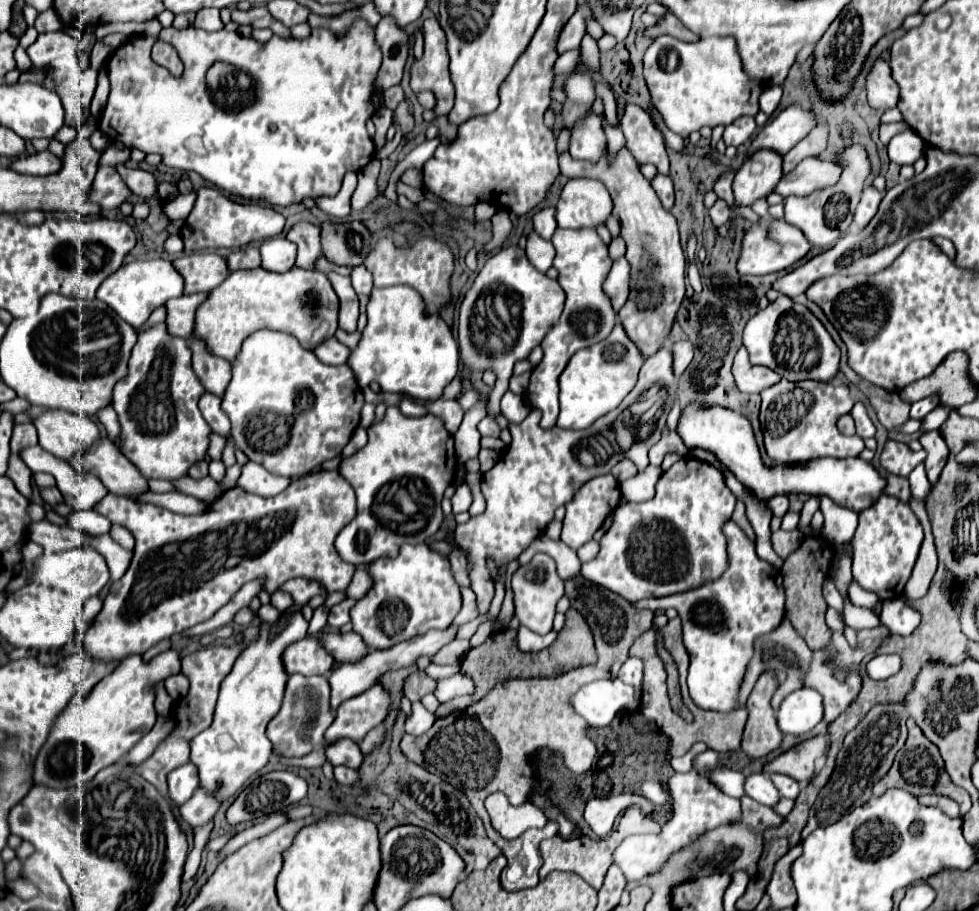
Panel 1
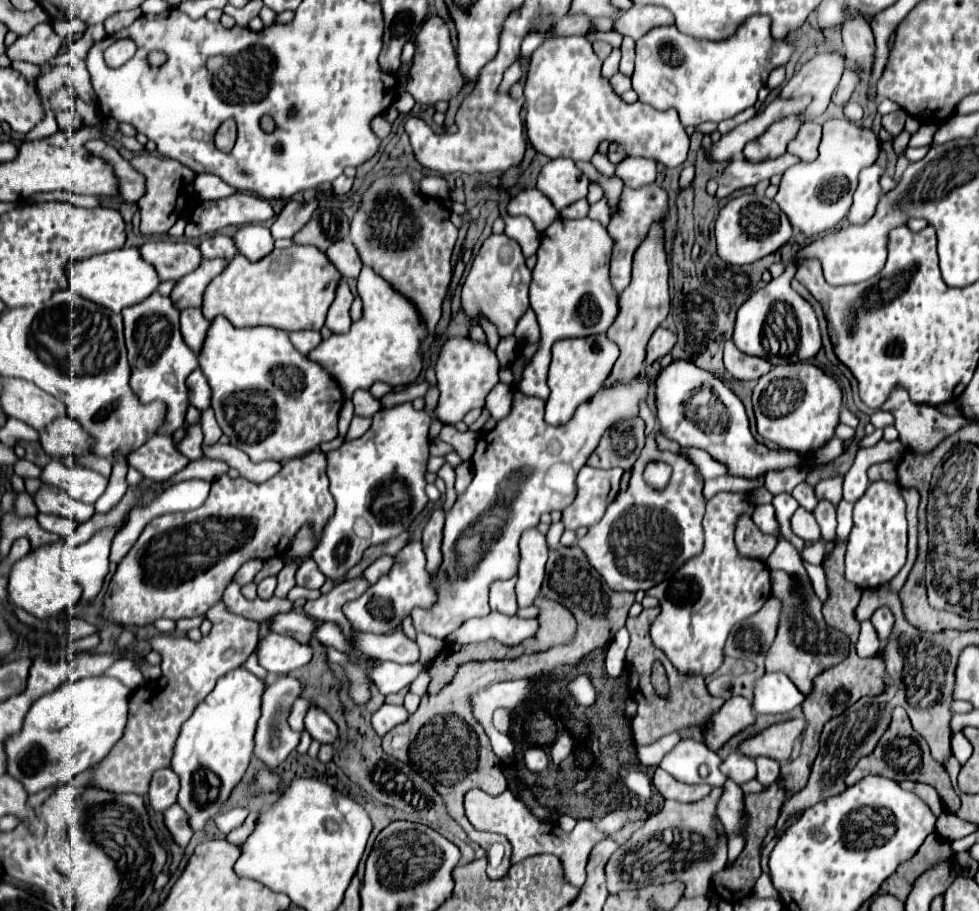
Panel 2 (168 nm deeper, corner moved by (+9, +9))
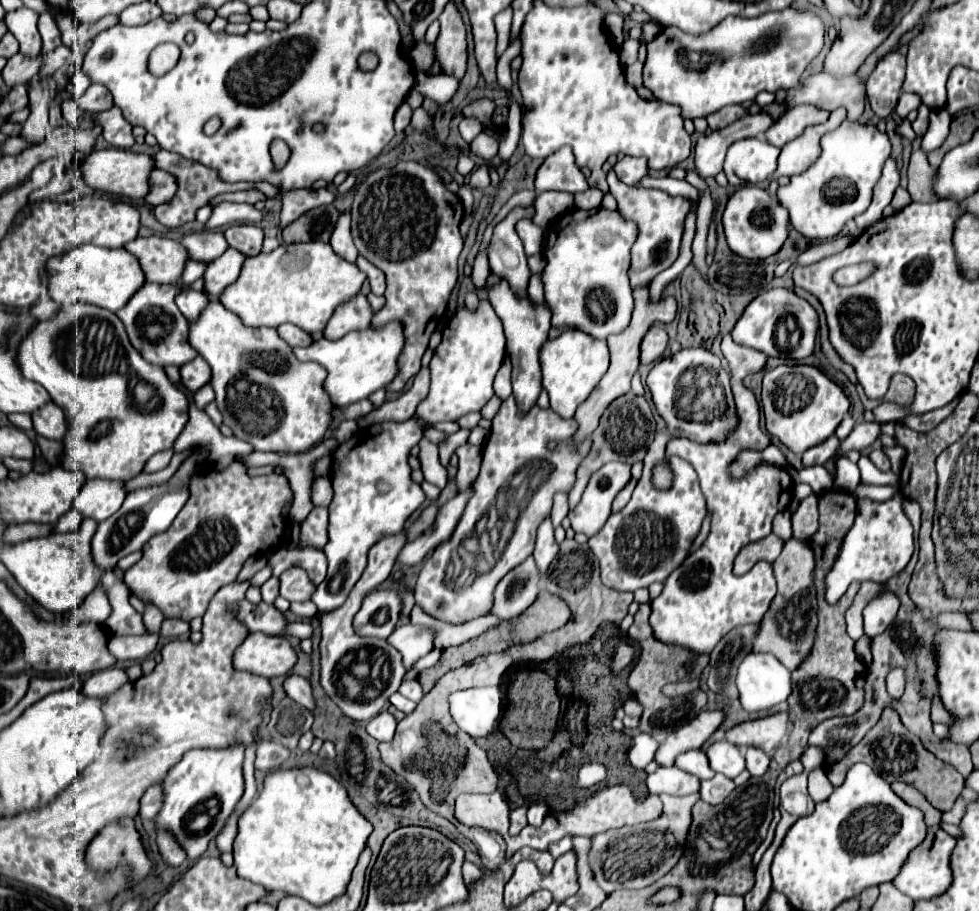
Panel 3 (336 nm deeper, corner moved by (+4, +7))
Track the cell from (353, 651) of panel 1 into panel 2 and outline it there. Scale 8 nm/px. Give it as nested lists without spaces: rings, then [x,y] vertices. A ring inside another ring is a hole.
[[[287,612],[287,614],[275,614],[269,618],[269,630],[277,634],[285,634],[295,638],[301,644],[307,644],[311,640],[311,632],[315,630],[315,622],[301,612]]]

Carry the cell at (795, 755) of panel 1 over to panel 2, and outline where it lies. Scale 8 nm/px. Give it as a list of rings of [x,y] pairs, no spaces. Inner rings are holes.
[[[791,718],[785,722],[771,724],[763,732],[741,742],[739,752],[747,754],[751,758],[767,756],[767,758],[777,760],[779,764],[785,764],[787,760],[791,760],[793,744],[803,734],[803,728],[805,728],[803,718]]]

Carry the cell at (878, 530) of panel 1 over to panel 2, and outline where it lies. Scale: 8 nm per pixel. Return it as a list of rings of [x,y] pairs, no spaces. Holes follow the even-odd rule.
[[[871,482],[867,492],[855,502],[853,528],[845,554],[845,578],[859,588],[875,588],[889,582],[905,564],[907,558],[907,520],[905,500],[899,484]]]

